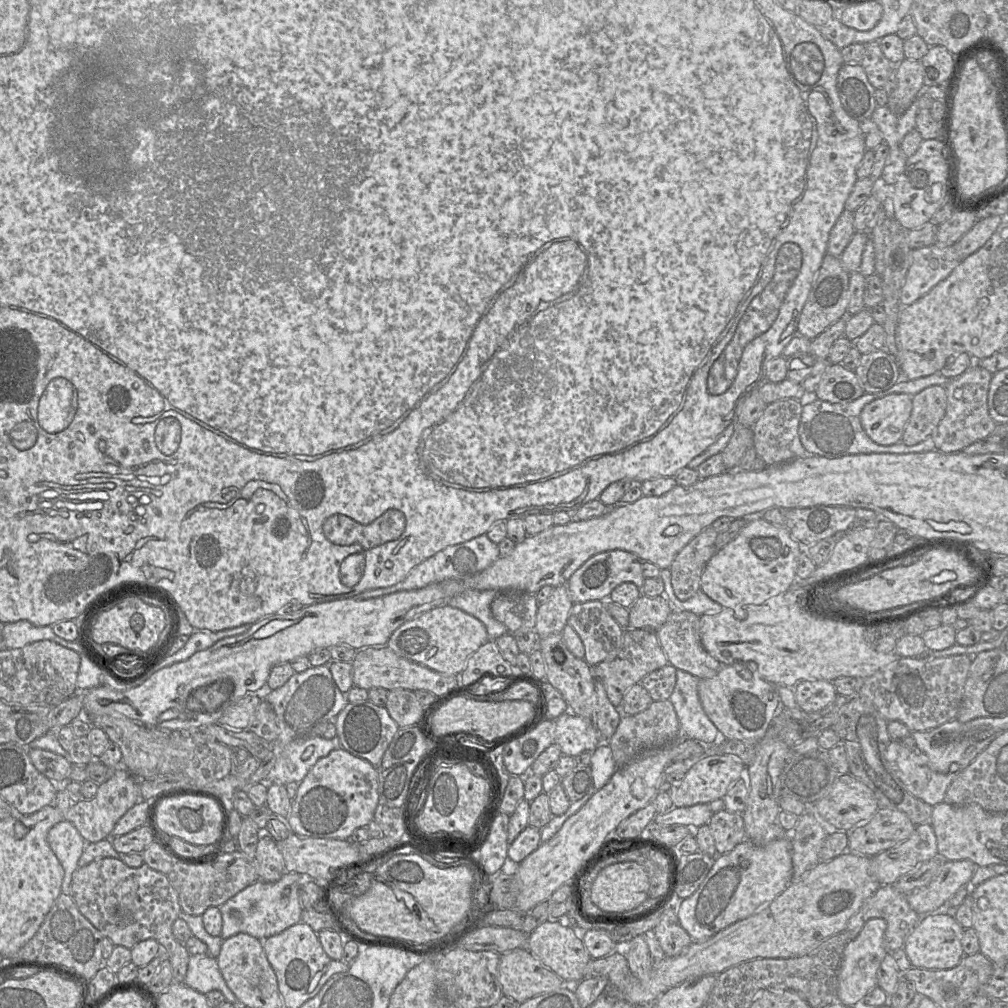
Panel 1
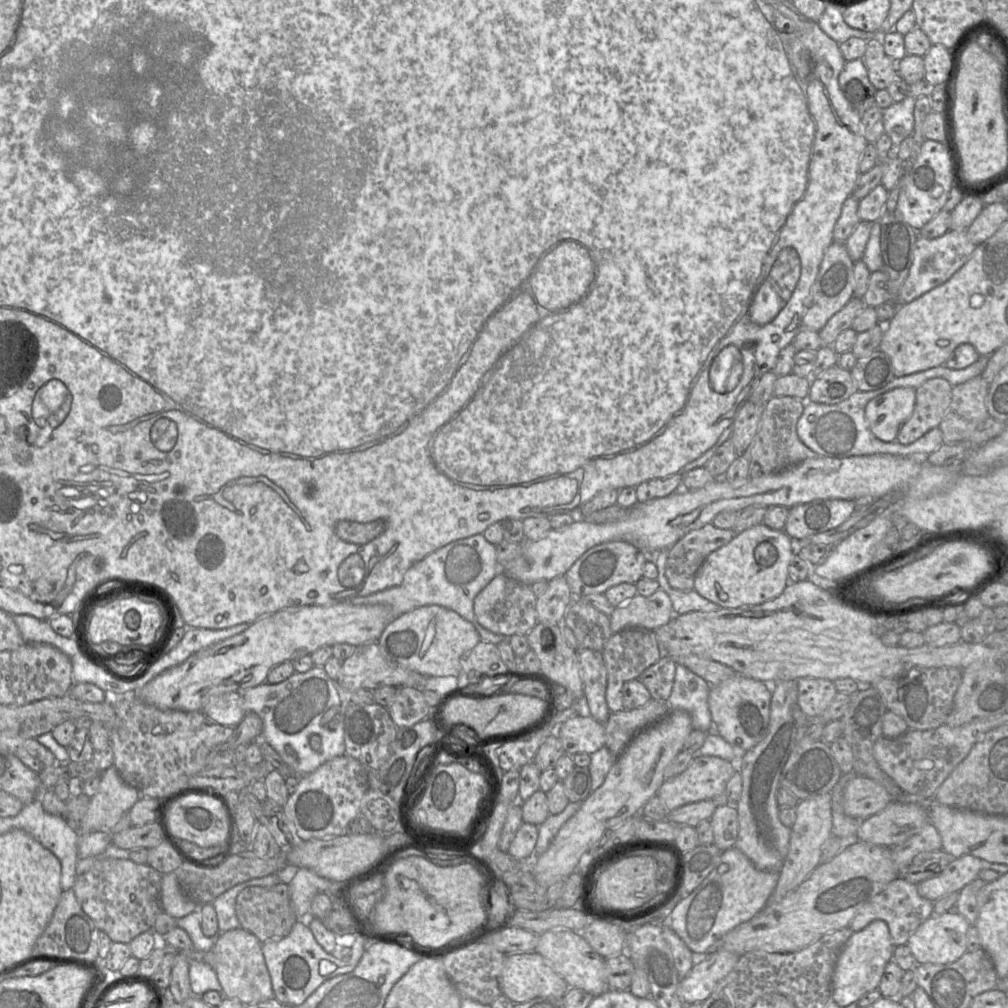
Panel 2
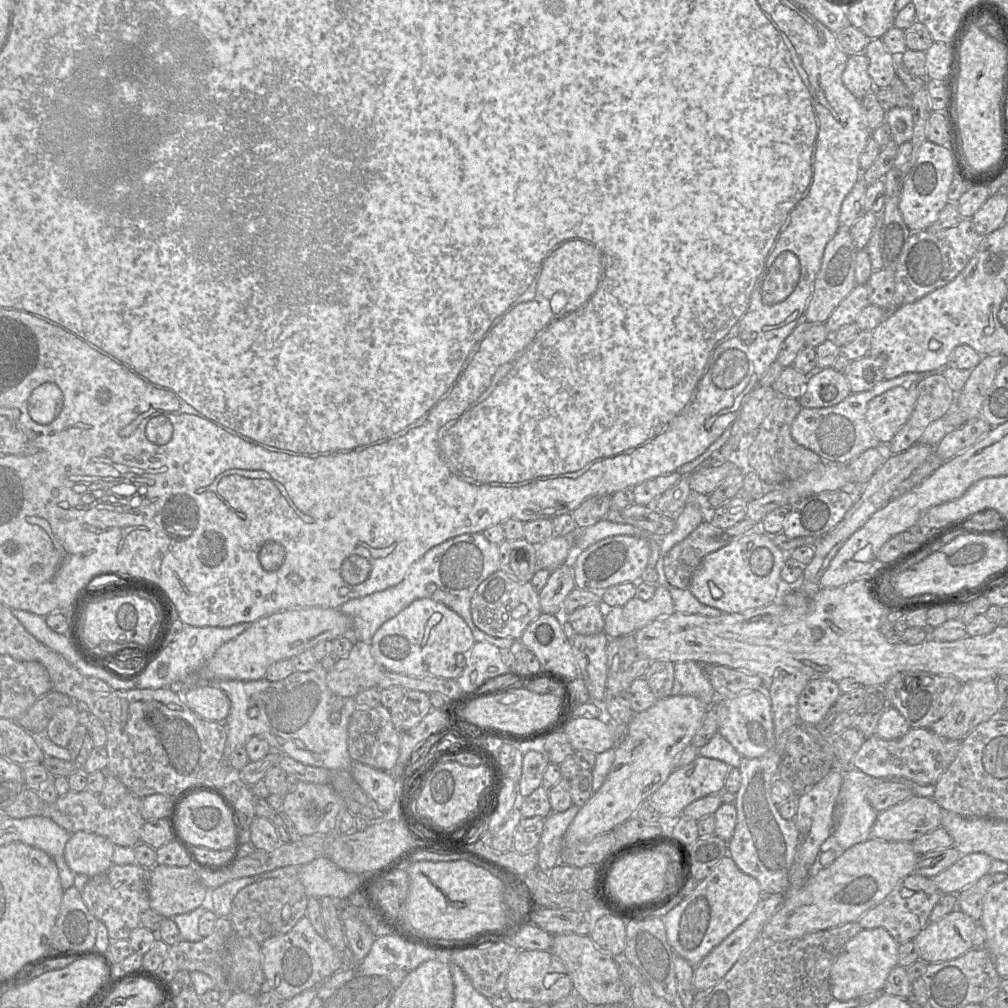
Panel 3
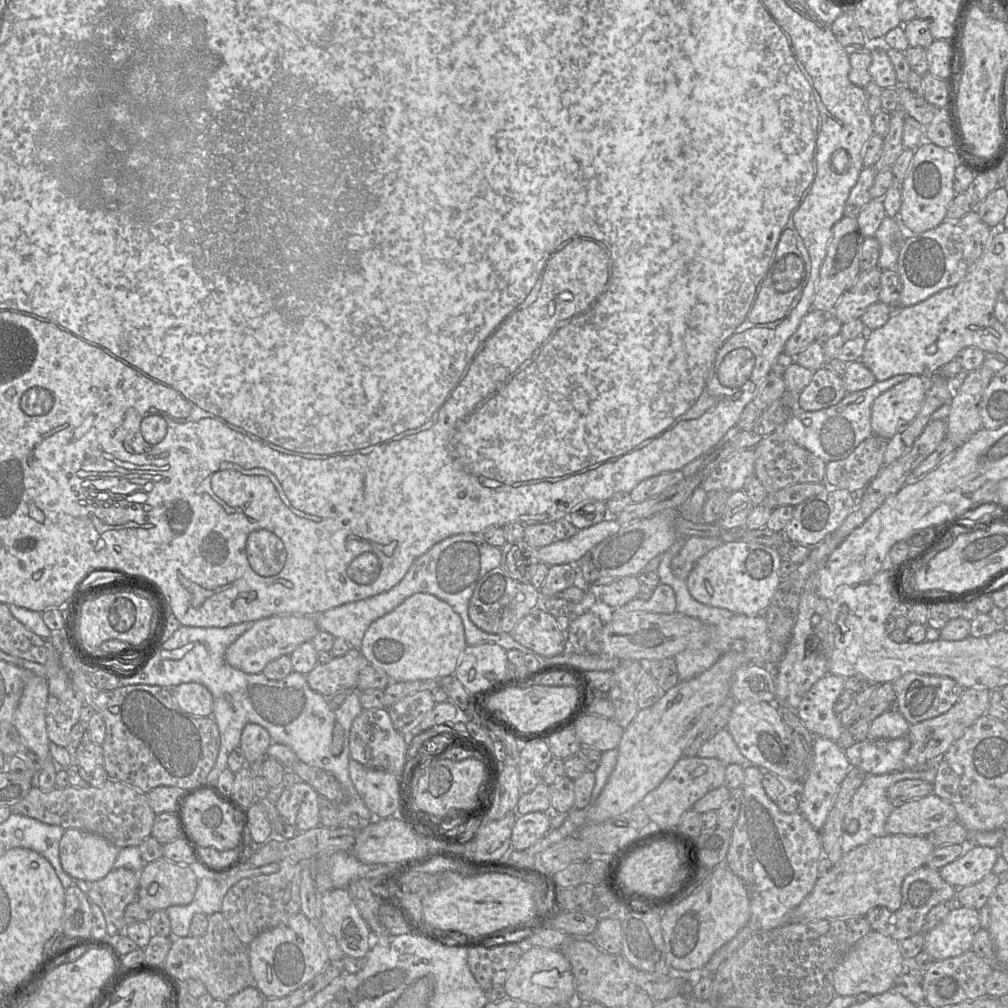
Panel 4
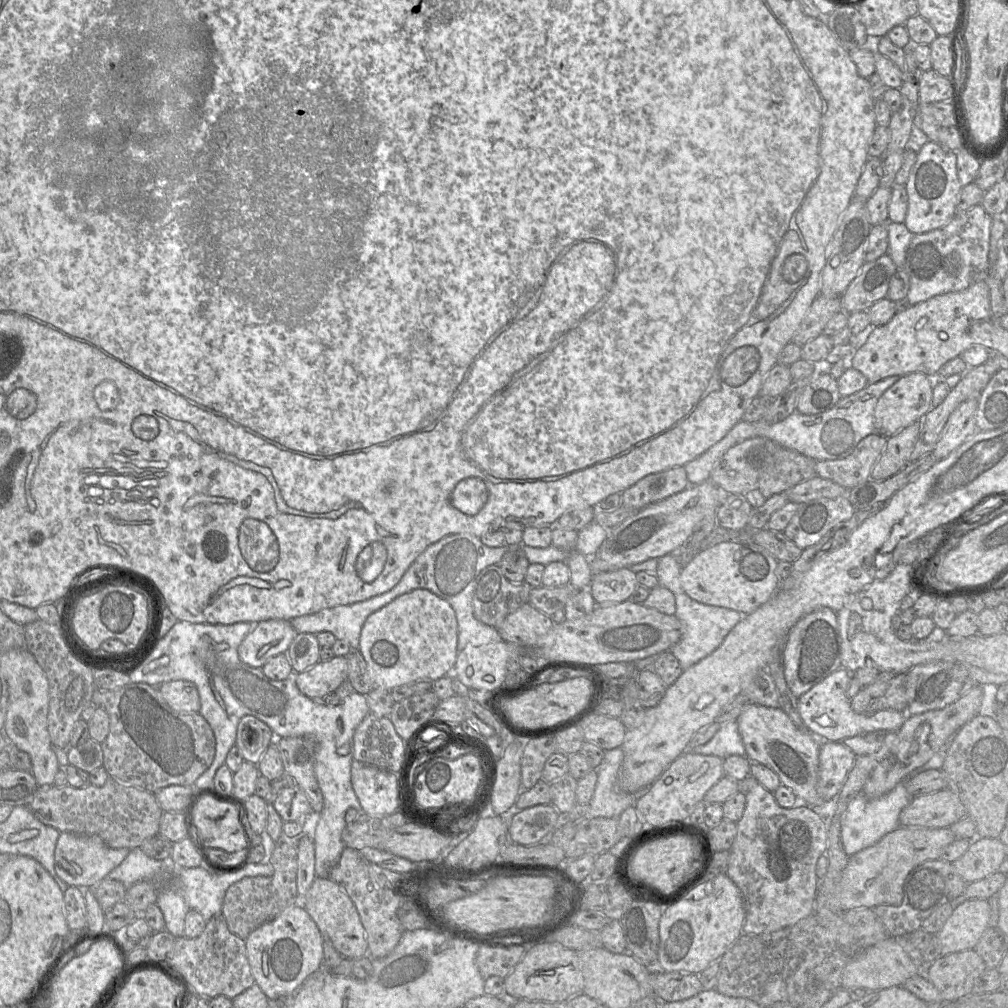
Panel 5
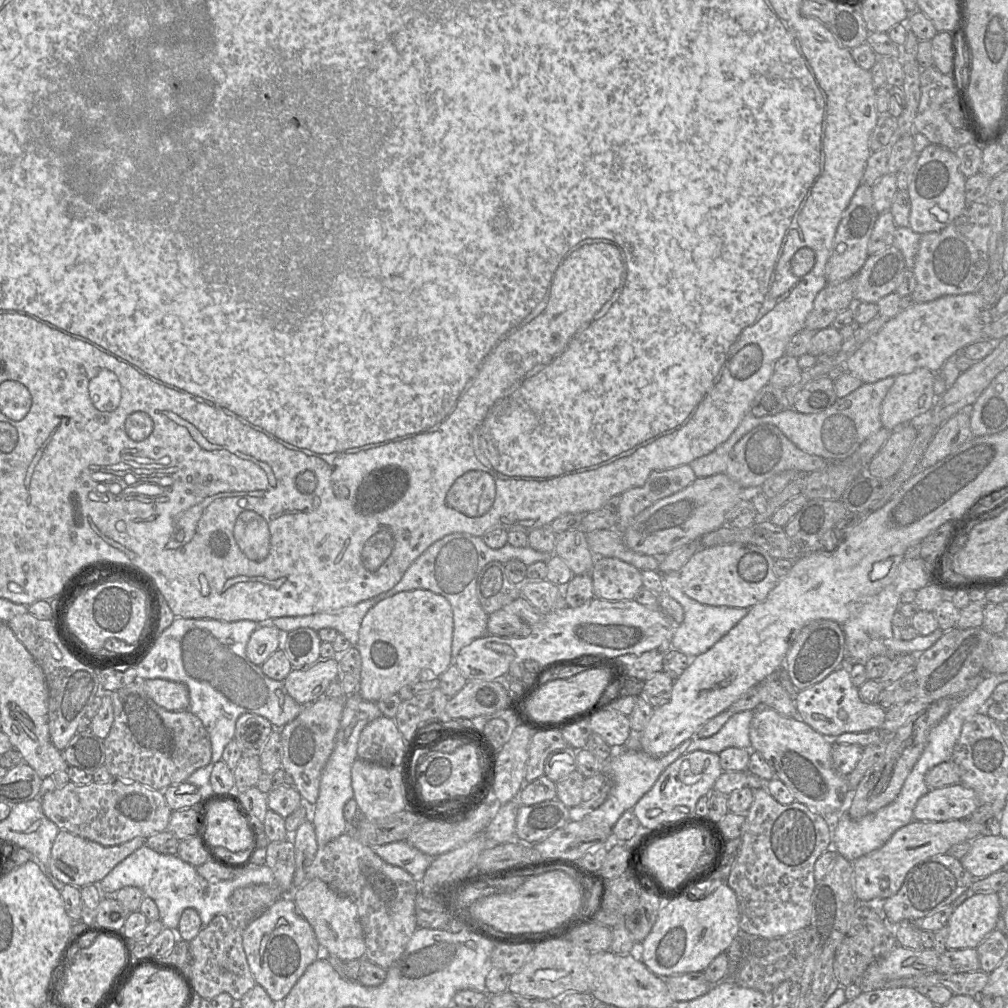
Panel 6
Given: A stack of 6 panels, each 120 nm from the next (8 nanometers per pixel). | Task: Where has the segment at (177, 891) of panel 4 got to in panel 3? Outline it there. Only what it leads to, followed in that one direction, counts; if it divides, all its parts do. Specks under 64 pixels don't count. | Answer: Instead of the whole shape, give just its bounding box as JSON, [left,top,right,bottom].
[150,864,209,918]

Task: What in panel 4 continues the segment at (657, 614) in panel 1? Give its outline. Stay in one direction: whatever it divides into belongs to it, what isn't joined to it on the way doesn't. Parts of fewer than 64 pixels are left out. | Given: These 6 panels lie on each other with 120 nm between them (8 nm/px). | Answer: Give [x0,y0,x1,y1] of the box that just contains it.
[615,583,677,614]

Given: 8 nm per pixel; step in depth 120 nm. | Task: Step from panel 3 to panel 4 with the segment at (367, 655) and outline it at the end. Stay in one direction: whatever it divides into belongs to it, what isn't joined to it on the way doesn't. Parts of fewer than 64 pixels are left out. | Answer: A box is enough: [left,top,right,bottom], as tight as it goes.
[306,647,368,696]

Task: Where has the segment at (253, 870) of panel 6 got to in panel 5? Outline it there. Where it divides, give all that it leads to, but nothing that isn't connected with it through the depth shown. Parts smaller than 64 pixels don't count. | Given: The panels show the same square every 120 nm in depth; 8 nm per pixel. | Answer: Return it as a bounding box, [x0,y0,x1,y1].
[108,847,273,938]

